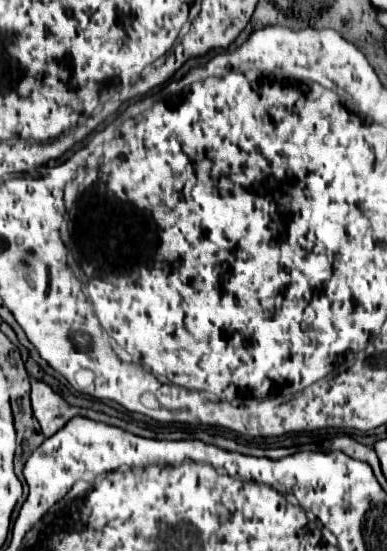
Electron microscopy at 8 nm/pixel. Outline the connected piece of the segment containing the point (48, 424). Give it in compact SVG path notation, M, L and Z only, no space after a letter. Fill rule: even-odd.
M31 378L31 406L37 422L41 424L41 432L45 438L51 438L55 432L59 432L73 416L85 416L91 420L101 420L111 426L123 426L125 422L113 416L107 416L103 412L95 412L89 408L75 408L69 406L59 394L55 394L45 382Z

